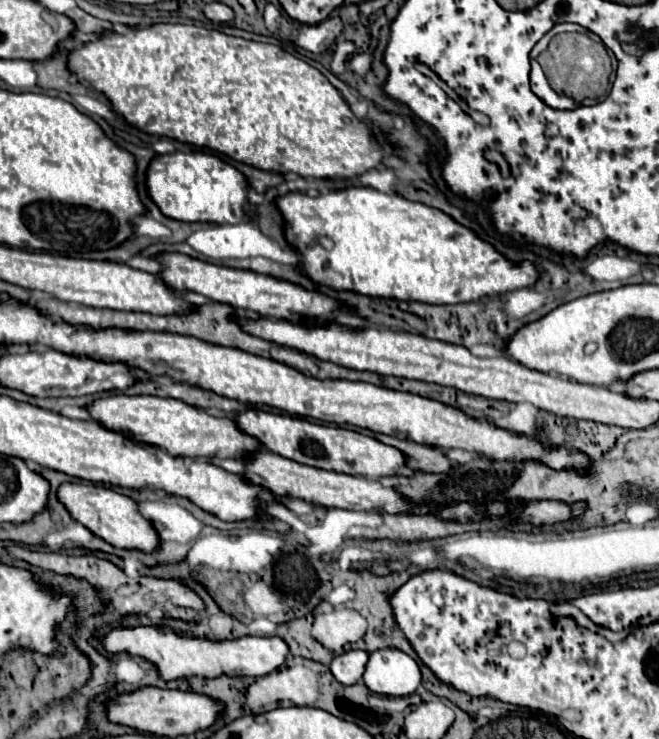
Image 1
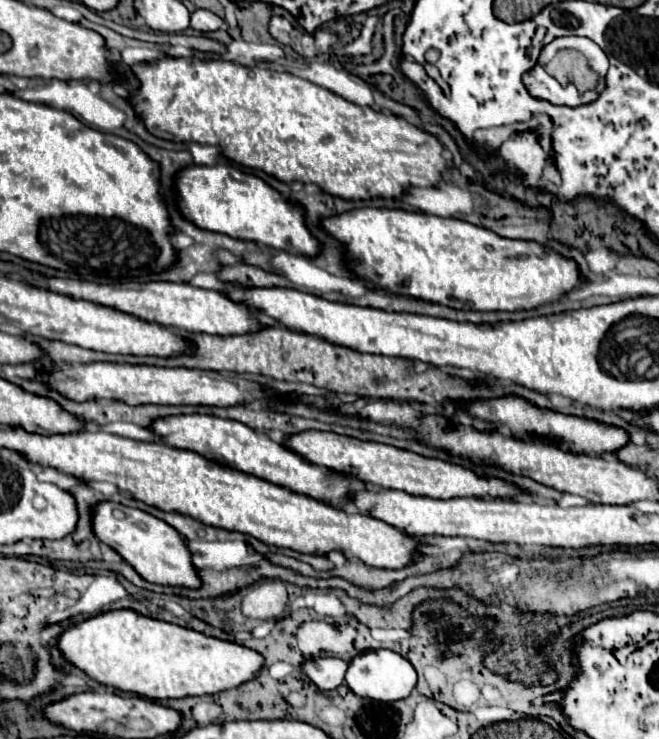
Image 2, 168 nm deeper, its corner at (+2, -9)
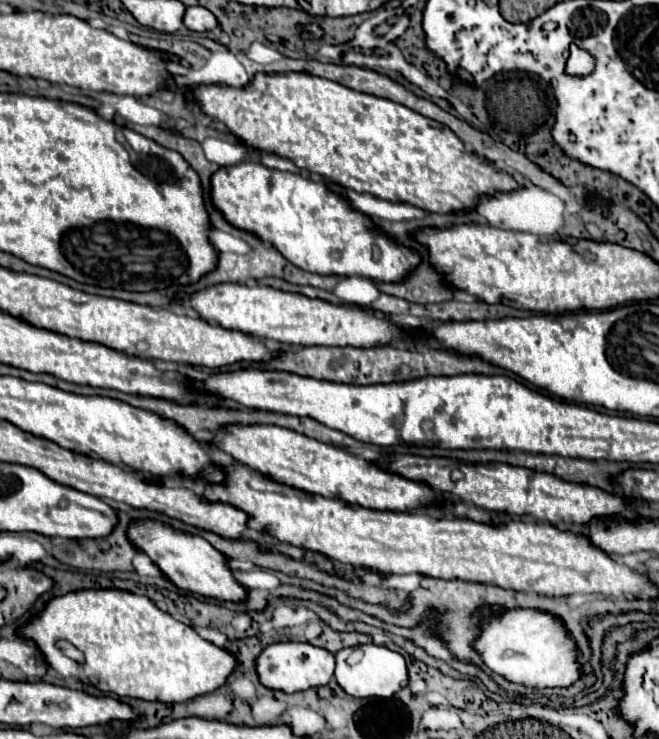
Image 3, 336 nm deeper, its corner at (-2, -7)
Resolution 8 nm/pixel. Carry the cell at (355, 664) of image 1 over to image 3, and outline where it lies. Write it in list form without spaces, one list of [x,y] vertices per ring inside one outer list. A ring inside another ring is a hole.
[[[273,643],[267,645],[259,657],[257,657],[257,675],[259,681],[267,689],[283,691],[283,693],[297,693],[311,687],[327,685],[335,671],[335,657],[321,647],[315,647],[311,643]]]

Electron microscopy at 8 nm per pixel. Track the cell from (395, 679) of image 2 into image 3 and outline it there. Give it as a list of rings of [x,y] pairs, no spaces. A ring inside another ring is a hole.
[[[359,645],[359,647],[347,647],[335,653],[335,681],[339,687],[351,695],[351,697],[391,697],[399,691],[401,681],[407,679],[407,665],[405,659],[379,645]]]

